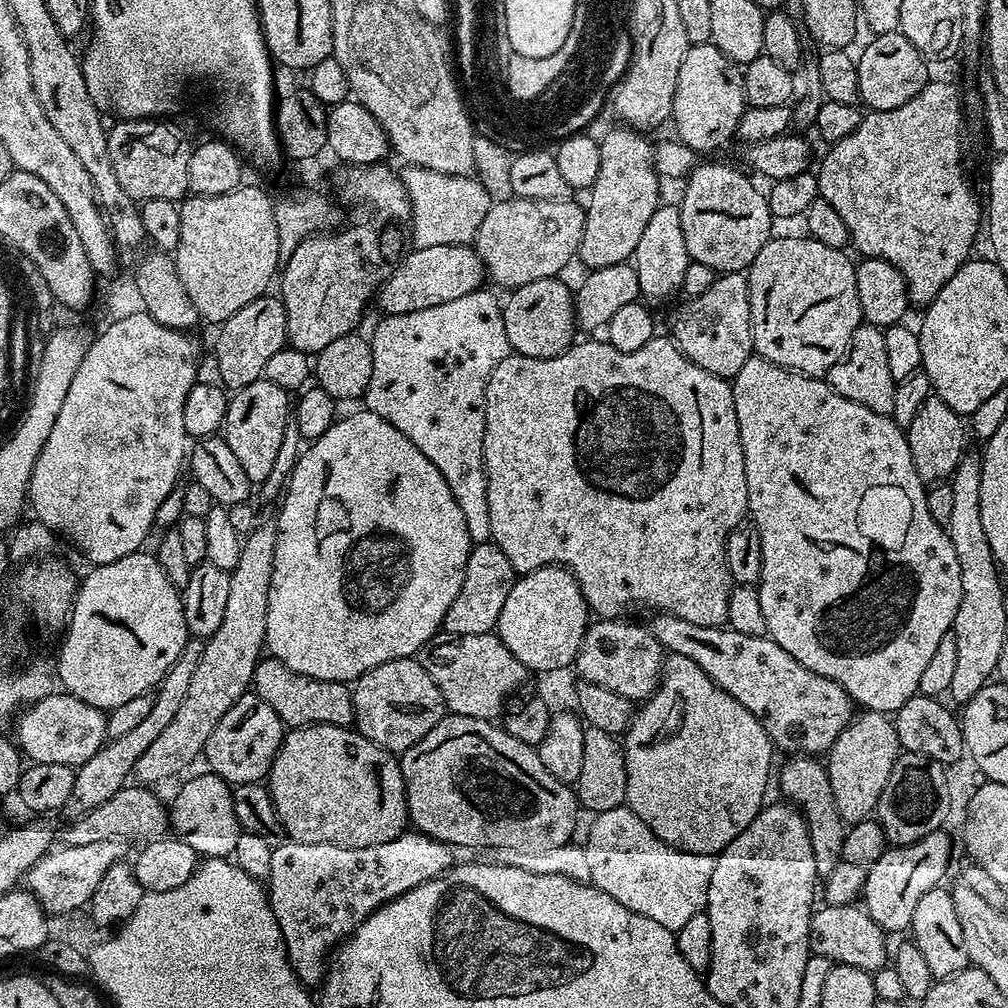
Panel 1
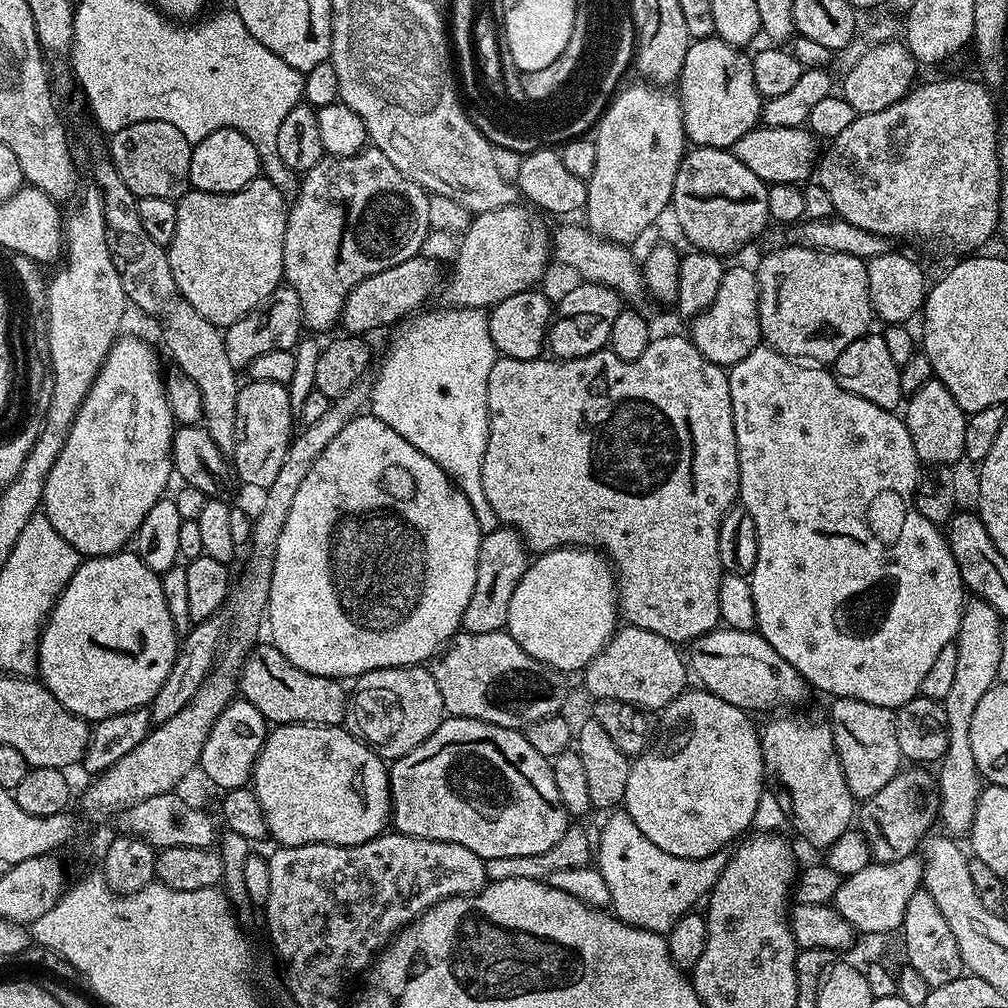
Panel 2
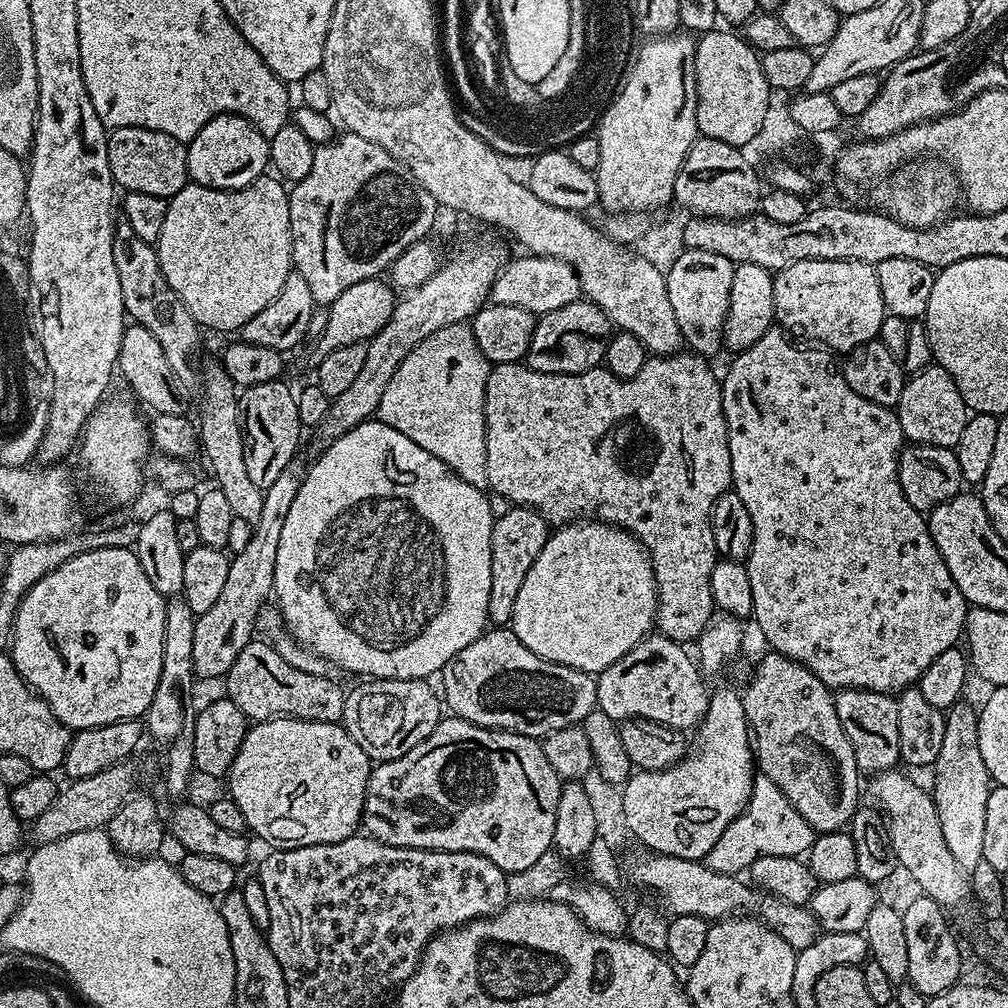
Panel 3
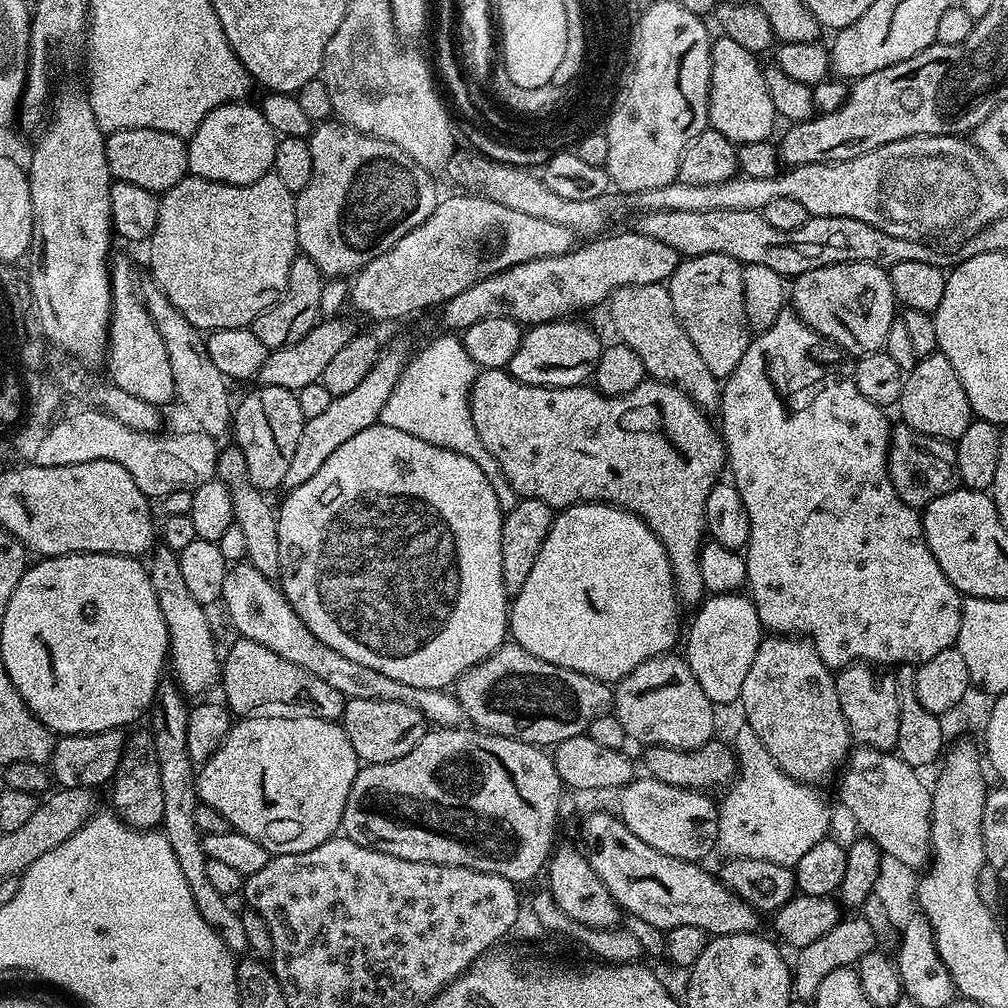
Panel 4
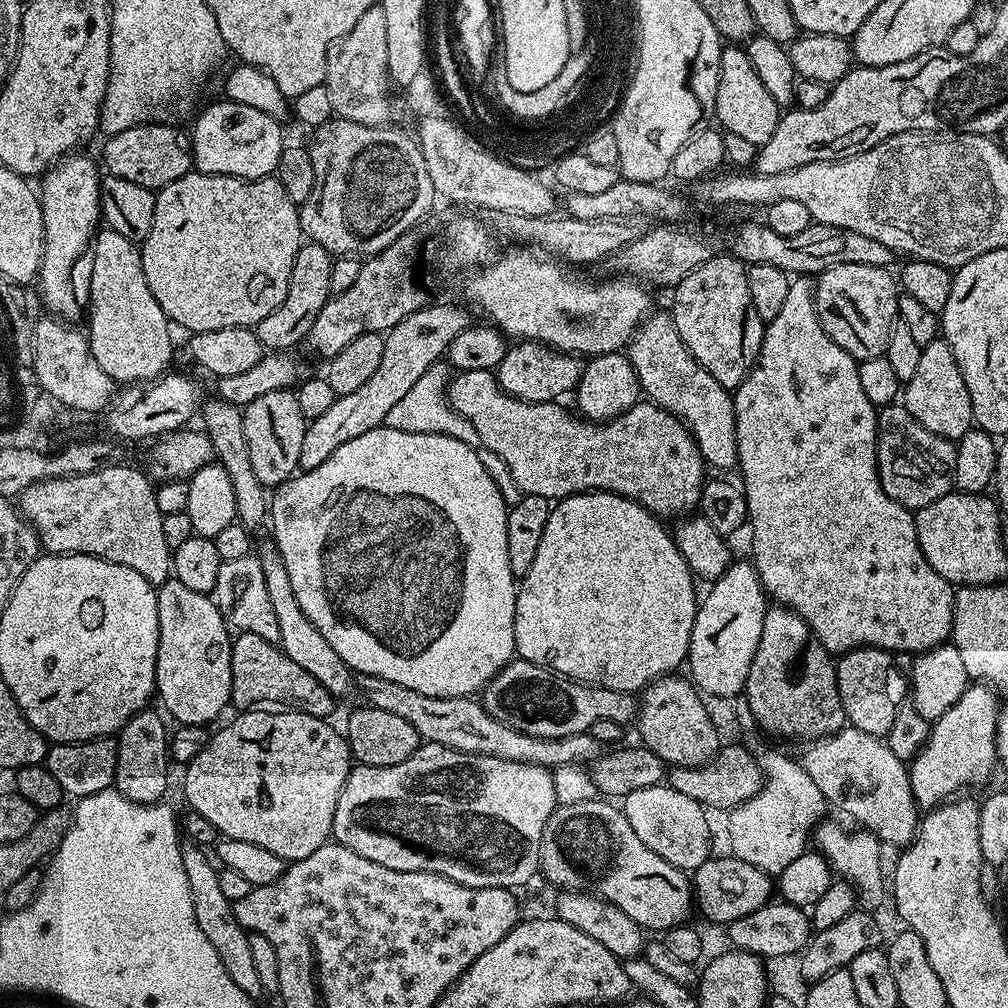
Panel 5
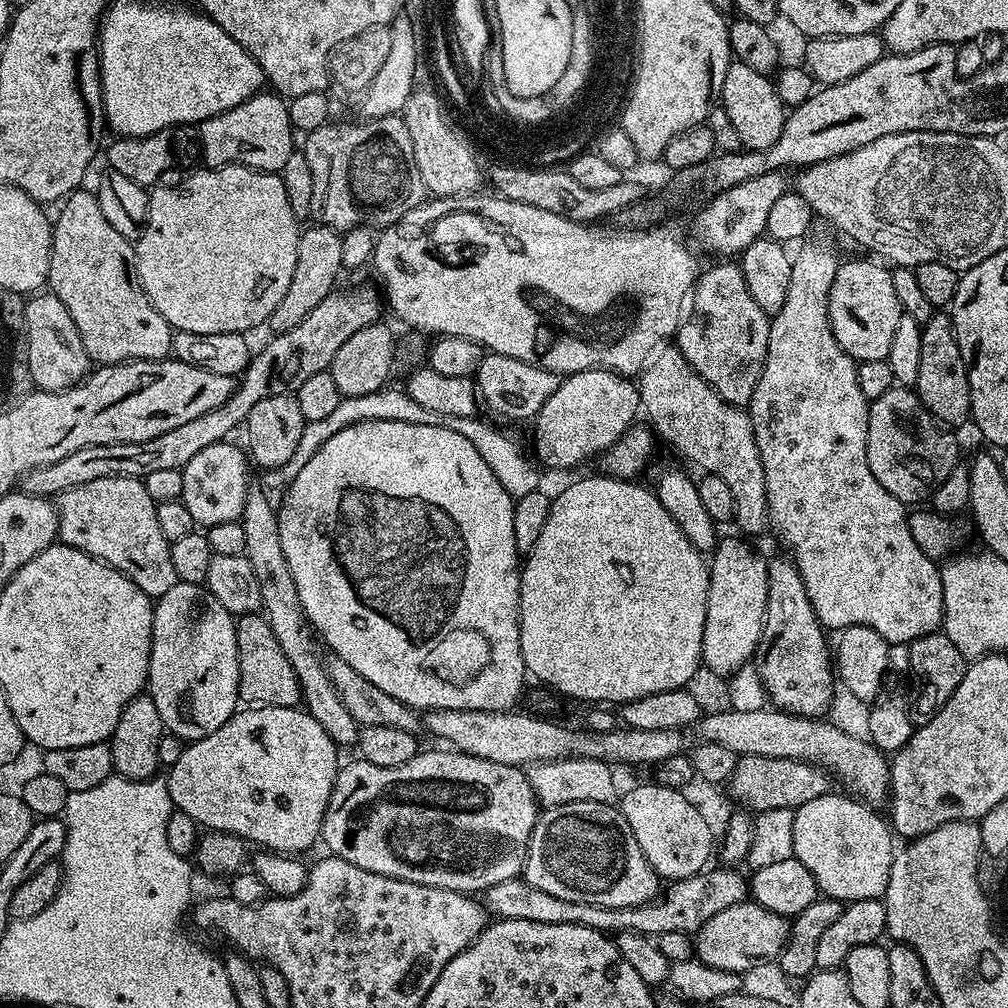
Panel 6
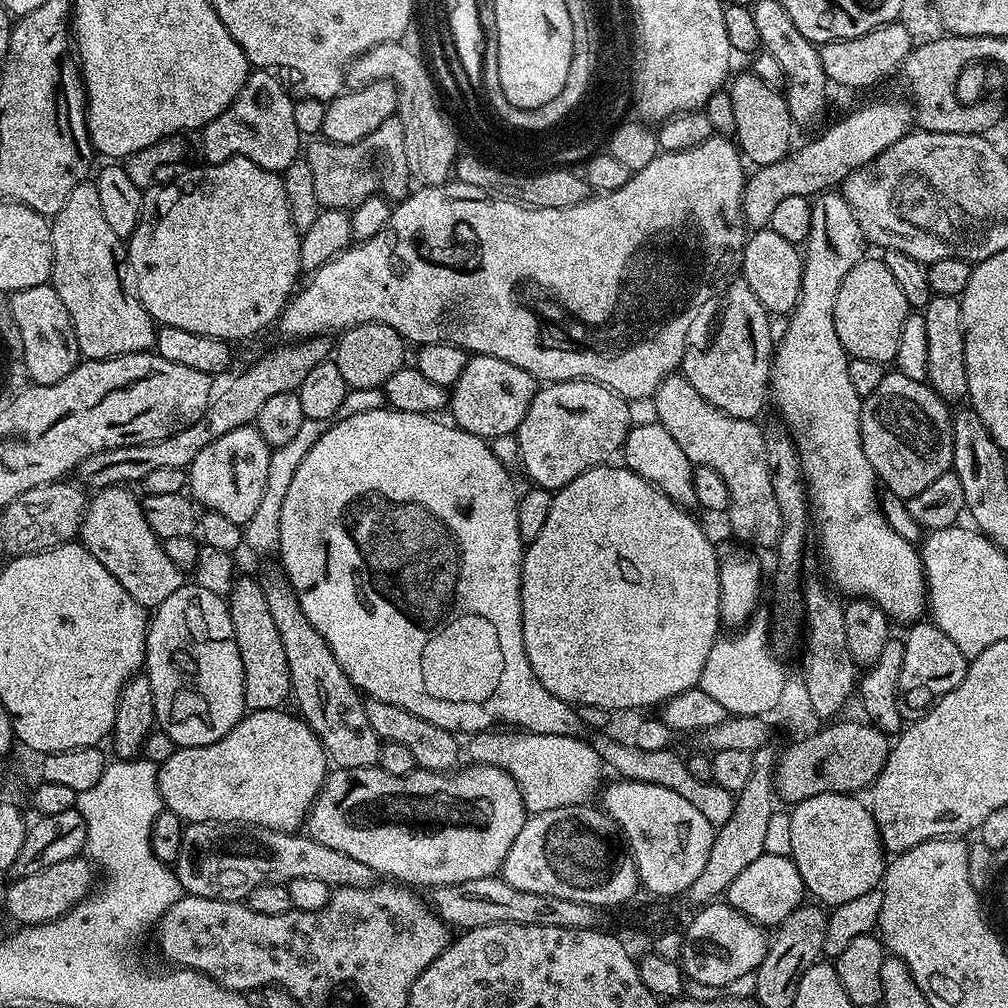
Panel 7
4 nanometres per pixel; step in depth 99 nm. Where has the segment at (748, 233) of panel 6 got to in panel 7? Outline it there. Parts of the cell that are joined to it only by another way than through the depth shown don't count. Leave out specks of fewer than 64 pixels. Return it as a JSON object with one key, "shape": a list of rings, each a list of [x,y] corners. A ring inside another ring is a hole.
{"shape":[[[866,104],[856,108],[845,120],[832,124],[821,136],[809,144],[793,147],[778,162],[759,165],[756,172],[744,181],[744,194],[740,197],[742,220],[749,229],[768,227],[770,214],[781,204],[782,198],[815,197],[817,194],[843,185],[851,172],[869,164],[882,150],[898,142],[910,131],[910,124],[900,108],[892,104]]]}

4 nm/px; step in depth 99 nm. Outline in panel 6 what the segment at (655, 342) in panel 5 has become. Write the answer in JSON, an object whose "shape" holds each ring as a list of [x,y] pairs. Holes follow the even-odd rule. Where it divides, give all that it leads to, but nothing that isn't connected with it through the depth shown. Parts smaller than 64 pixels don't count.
{"shape":[[[664,346],[644,365],[638,376],[640,407],[643,415],[648,415],[647,423],[653,433],[660,436],[676,452],[681,452],[692,464],[697,464],[701,473],[717,476],[726,482],[734,498],[732,520],[741,528],[741,533],[760,532],[769,527],[768,491],[766,474],[762,470],[762,458],[758,454],[758,442],[754,442],[754,426],[743,407],[728,404],[722,397],[688,365],[679,347]]]}

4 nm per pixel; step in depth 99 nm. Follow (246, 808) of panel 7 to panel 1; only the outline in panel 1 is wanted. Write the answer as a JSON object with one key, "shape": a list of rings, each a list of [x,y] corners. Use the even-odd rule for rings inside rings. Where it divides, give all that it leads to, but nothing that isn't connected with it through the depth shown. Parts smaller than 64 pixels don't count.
{"shape":[[[311,724],[285,731],[284,743],[274,758],[272,769],[268,771],[266,787],[272,795],[288,840],[347,848],[378,846],[404,835],[410,824],[399,759],[351,727]]]}

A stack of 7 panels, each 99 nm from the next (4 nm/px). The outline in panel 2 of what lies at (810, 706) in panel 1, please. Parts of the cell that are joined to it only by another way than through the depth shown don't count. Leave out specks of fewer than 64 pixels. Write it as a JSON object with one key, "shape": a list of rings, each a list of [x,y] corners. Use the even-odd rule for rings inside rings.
{"shape":[[[720,626],[691,641],[690,648],[690,668],[695,679],[697,676],[701,680],[697,681],[722,698],[722,702],[730,702],[730,706],[738,706],[749,714],[768,712],[783,704],[788,707],[785,709],[795,709],[792,707],[802,703],[810,693],[808,681],[800,677],[798,670],[794,670],[794,666],[790,666],[759,631],[743,632]]]}

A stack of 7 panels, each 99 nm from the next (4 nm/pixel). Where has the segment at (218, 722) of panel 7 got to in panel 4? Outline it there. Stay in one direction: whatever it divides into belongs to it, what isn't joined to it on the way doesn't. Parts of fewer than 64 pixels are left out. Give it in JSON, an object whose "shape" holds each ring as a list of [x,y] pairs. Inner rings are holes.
{"shape":[[[156,546],[151,549],[150,555],[146,560],[148,569],[148,577],[150,578],[150,586],[154,586],[154,594],[158,598],[158,606],[162,610],[162,618],[168,627],[168,651],[170,653],[170,672],[174,677],[175,683],[178,685],[185,697],[193,698],[199,692],[204,692],[212,683],[217,683],[218,677],[222,672],[222,656],[212,645],[212,624],[208,621],[205,605],[196,601],[194,594],[190,594],[190,589],[186,586],[186,581],[182,578],[182,570],[180,569],[180,558],[177,553],[171,552],[170,549],[163,546]]]}

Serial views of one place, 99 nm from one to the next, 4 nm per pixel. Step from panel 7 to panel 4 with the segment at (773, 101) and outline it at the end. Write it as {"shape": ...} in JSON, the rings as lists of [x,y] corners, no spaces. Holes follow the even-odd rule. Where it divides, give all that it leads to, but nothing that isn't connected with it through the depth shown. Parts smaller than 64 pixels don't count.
{"shape":[[[722,34],[712,41],[712,77],[708,87],[708,122],[718,134],[739,146],[762,142],[771,137],[772,127],[778,124],[770,90],[766,90],[764,68],[750,50],[738,46]]]}

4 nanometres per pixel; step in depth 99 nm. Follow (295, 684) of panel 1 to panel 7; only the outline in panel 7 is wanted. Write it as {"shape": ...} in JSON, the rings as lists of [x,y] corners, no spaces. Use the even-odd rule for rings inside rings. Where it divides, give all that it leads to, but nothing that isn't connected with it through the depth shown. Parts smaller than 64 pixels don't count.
{"shape":[[[241,575],[232,585],[227,597],[230,618],[234,626],[234,638],[238,642],[238,654],[242,658],[244,671],[244,707],[253,712],[283,709],[292,696],[290,666],[286,662],[286,650],[282,638],[274,626],[274,617],[266,603],[266,594],[262,594],[259,579]]]}

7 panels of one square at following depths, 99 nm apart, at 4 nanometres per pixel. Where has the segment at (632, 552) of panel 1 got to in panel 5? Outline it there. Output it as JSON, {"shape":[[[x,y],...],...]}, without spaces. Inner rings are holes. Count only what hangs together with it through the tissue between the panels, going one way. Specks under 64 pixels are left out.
{"shape":[[[486,370],[456,372],[446,389],[452,409],[478,430],[483,447],[494,450],[514,474],[521,493],[541,496],[549,502],[577,496],[580,492],[613,492],[636,500],[657,518],[683,517],[700,503],[700,491],[706,483],[706,465],[691,432],[665,408],[651,402],[638,402],[623,416],[613,416],[603,422],[593,422],[575,411],[567,412],[563,403],[535,404],[514,398],[500,389],[495,375]]]}

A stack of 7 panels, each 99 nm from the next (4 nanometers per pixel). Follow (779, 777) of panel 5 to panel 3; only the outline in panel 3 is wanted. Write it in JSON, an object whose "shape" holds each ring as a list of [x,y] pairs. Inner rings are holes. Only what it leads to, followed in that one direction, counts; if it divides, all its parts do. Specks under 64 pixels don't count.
{"shape":[[[762,774],[753,775],[752,792],[744,809],[722,830],[722,838],[710,850],[706,858],[710,870],[721,872],[727,876],[740,876],[755,860],[763,856],[803,857],[812,848],[817,833],[812,831],[802,814],[794,810],[794,806],[786,798],[770,778]]]}

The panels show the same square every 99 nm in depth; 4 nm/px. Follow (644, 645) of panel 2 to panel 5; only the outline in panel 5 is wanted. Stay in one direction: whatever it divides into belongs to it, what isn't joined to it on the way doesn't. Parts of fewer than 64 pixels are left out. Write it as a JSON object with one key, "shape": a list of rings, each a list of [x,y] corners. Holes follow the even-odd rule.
{"shape":[[[669,674],[653,680],[638,696],[634,728],[640,731],[639,743],[664,759],[665,765],[701,768],[722,747],[722,738],[710,722],[704,696],[691,679]]]}

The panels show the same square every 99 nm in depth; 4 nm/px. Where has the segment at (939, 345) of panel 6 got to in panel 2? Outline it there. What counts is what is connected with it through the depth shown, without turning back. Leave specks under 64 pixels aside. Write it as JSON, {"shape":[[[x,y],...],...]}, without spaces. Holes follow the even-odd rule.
{"shape":[[[933,378],[907,397],[902,408],[902,419],[910,434],[910,442],[914,442],[916,457],[928,466],[956,466],[959,460],[965,459],[966,422],[968,416],[954,402],[950,390],[942,386],[942,382]]]}

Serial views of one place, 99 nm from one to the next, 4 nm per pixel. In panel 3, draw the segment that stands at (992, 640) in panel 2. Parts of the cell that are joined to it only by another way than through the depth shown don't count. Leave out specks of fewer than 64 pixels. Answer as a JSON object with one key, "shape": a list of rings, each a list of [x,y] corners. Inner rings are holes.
{"shape":[[[961,702],[956,704],[953,708],[947,709],[944,721],[946,722],[946,735],[942,738],[942,750],[938,753],[938,758],[934,765],[936,781],[934,781],[933,784],[930,784],[930,791],[932,794],[932,801],[935,802],[936,809],[938,810],[938,822],[942,822],[942,838],[946,838],[946,846],[950,848],[950,854],[954,856],[954,862],[956,862],[960,868],[970,870],[974,866],[978,866],[978,862],[984,858],[982,841],[984,828],[986,827],[986,798],[990,791],[990,777],[987,772],[986,764],[982,760],[982,751],[979,749],[979,718],[977,709],[975,707],[972,709],[967,702]]]}

